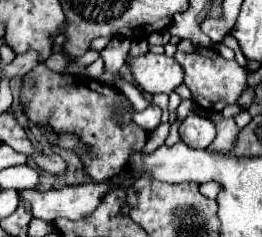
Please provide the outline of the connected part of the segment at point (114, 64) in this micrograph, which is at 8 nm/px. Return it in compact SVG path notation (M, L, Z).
M122 36L113 37L110 44L102 50L102 59L104 60L104 74L100 76L100 80L104 84L114 86L114 76L120 72L120 68L124 66L127 53L130 50L131 40L129 38L122 38Z

